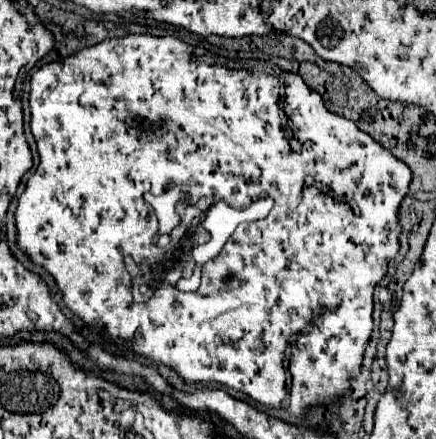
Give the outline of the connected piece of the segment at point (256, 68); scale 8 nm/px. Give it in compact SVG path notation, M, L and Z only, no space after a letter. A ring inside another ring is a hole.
M124 35L124 37L116 37L116 39L104 39L102 43L96 43L96 45L92 45L92 47L84 47L84 49L80 49L78 53L68 55L66 59L52 61L52 63L46 63L44 67L40 67L40 69L32 75L32 81L30 81L30 85L32 85L32 89L30 89L30 111L32 111L30 127L32 127L32 135L34 135L34 139L36 139L36 143L38 143L40 165L38 165L38 169L34 171L34 175L28 179L26 189L24 189L24 193L22 193L20 201L18 201L18 209L16 209L16 245L18 245L18 249L22 249L24 255L30 257L30 261L32 261L34 265L46 269L46 271L52 275L52 279L56 281L56 285L58 285L58 289L60 289L60 293L62 293L62 299L64 299L66 307L68 307L76 317L80 317L86 325L102 325L102 327L106 329L106 333L108 333L112 339L118 339L118 337L120 337L124 343L134 343L134 339L136 339L136 353L138 353L138 355L142 355L142 357L154 361L156 365L164 365L164 367L176 371L176 373L182 377L184 383L190 383L190 385L194 385L194 383L222 383L222 385L226 385L226 387L230 387L230 389L236 389L236 391L240 391L240 393L246 393L246 395L248 395L250 399L254 399L256 403L262 403L262 405L272 407L272 409L282 407L282 401L286 401L286 409L288 409L294 417L306 417L312 407L330 405L332 401L344 397L344 395L350 391L352 377L362 371L364 351L366 351L366 345L368 345L368 341L370 341L370 337L372 337L372 327L374 327L374 321L372 321L372 311L374 311L372 293L374 293L374 287L386 277L386 273L388 273L388 263L400 253L400 233L402 233L402 225L400 225L398 209L400 209L402 199L404 199L406 193L408 193L408 185L410 185L412 173L410 173L410 169L408 169L406 163L398 161L386 147L382 147L378 141L374 141L368 133L360 131L354 121L350 121L350 119L346 119L346 117L340 117L340 115L336 115L336 113L330 113L330 111L326 109L326 103L322 101L322 95L316 93L316 91L312 91L312 89L302 81L302 77L296 77L296 73L282 71L276 65L272 65L272 69L276 72L279 79L276 75L272 75L272 73L266 73L266 71L264 71L264 65L262 65L258 59L248 59L248 61L244 61L244 63L234 63L234 61L232 61L232 63L226 63L224 57L218 57L218 55L214 55L214 53L202 49L202 47L192 47L192 45L188 45L188 43L176 37L154 37L154 35ZM280 80L285 87L283 111L282 97L280 97L280 87L282 87ZM284 113L287 116L287 123L290 129L288 130L288 135L286 135L284 119L282 119ZM288 137L298 139L298 141L304 145L304 149L302 149L302 151L294 151L292 145L290 145L290 141L288 141ZM174 181L182 181L182 185L188 187L188 191L194 191L194 201L196 201L198 197L212 197L214 201L226 201L230 207L246 207L248 203L260 199L262 193L266 193L266 195L274 201L274 209L270 211L265 219L268 221L268 241L260 241L260 243L258 243L258 251L256 251L256 249L246 249L246 253L218 253L216 259L212 259L212 261L208 261L206 265L202 265L202 275L204 275L204 279L202 279L198 291L194 291L194 293L178 291L176 301L180 301L180 305L174 305L174 303L158 303L158 295L140 295L140 291L138 291L138 287L134 287L132 275L128 273L126 263L124 263L124 257L126 257L126 255L132 255L134 261L140 263L140 261L142 261L142 241L152 241L152 237L156 235L156 229L158 229L156 213L154 213L152 205L148 205L148 203L144 201L144 193L162 195L162 191L166 191L168 185L172 185Z

